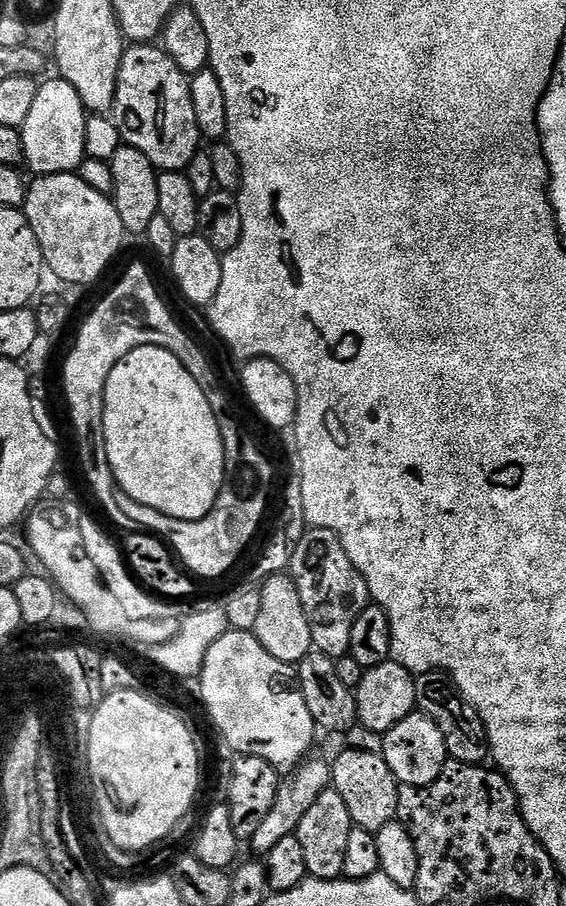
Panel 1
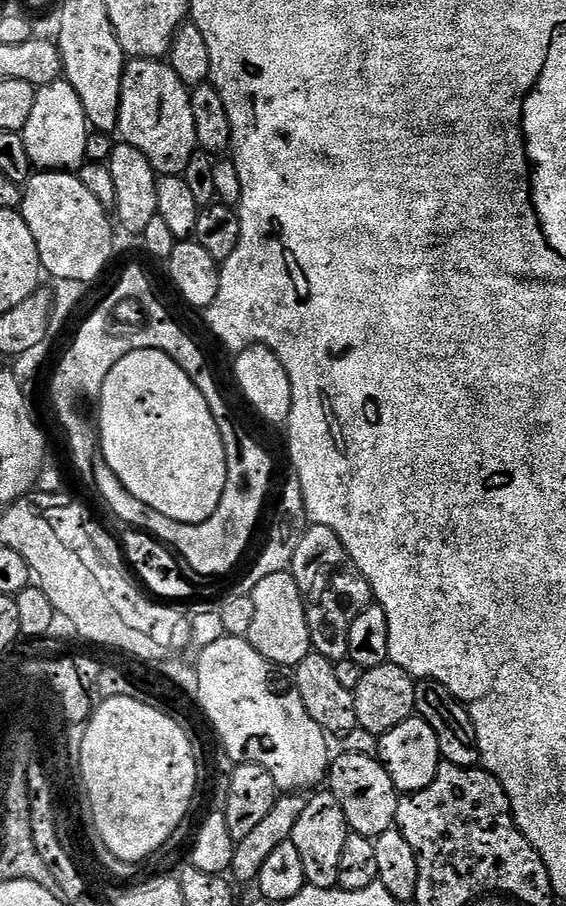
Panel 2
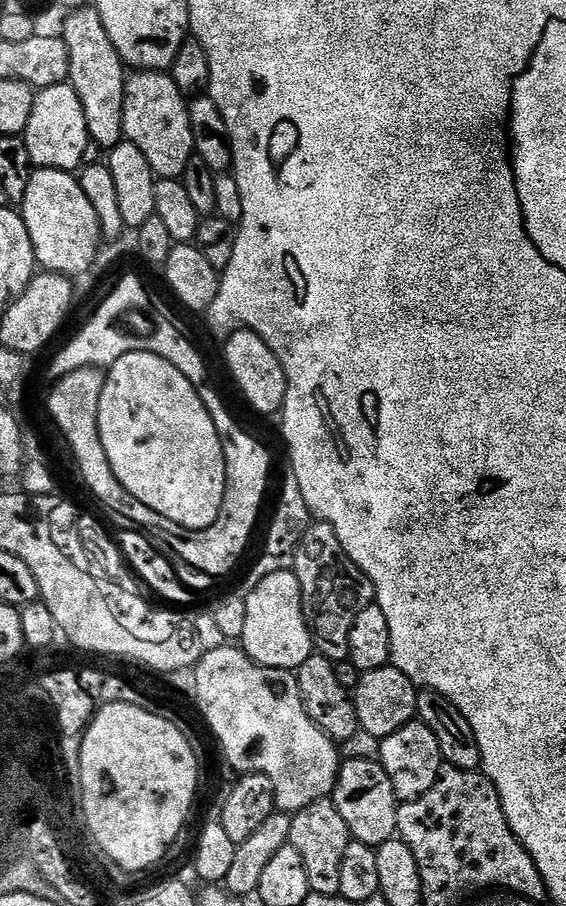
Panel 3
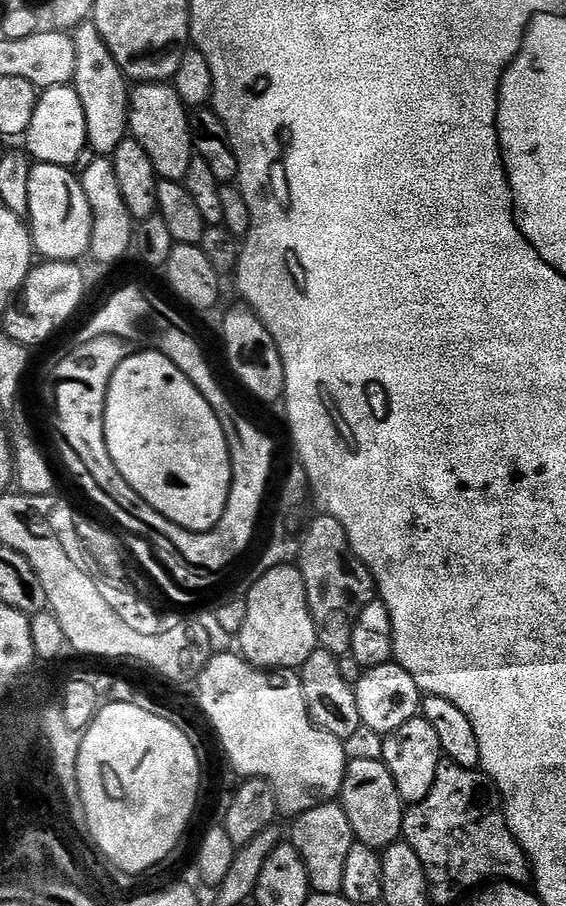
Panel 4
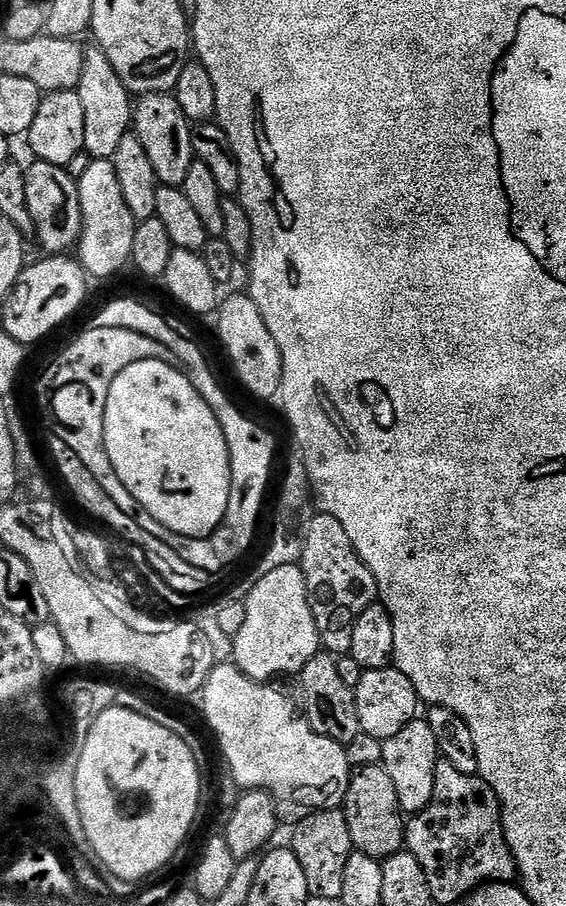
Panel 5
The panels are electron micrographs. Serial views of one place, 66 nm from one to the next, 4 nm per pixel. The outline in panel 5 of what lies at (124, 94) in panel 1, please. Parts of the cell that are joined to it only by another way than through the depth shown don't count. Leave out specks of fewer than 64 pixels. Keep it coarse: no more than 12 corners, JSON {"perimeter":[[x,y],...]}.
{"perimeter":[[175,95],[134,104],[134,131],[165,188],[193,162],[192,124]]}

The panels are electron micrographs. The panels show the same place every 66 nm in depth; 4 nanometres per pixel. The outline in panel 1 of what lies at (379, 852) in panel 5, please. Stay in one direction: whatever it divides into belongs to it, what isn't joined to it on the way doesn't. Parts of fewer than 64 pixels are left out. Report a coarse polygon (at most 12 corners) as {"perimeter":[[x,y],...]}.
{"perimeter":[[349,747],[331,761],[331,787],[355,827],[397,819],[401,783],[381,754]]}

